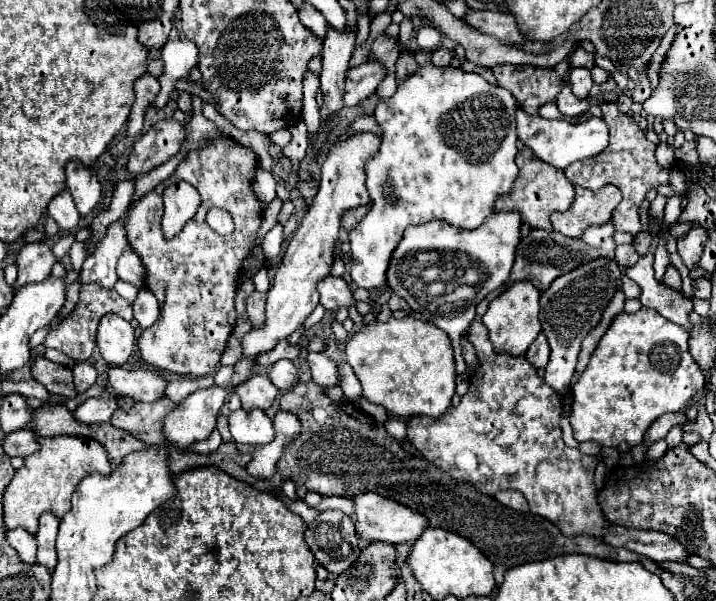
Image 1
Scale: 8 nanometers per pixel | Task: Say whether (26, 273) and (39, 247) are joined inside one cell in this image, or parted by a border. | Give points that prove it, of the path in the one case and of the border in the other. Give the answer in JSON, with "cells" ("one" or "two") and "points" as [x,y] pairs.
{"cells":"one","points":[[22,270]]}

